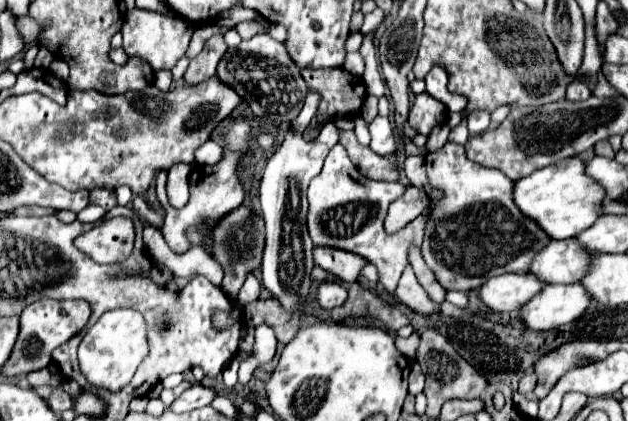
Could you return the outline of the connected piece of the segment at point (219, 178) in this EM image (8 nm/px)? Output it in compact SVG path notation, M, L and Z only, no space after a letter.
M235 123L231 127L231 131L227 133L227 147L223 153L223 159L217 165L197 165L193 167L191 175L189 175L189 201L185 207L175 209L169 205L167 201L167 193L165 193L165 181L167 181L167 171L161 171L157 175L157 199L161 201L163 209L165 209L165 223L161 227L161 233L167 241L167 245L175 253L182 254L193 247L193 243L189 241L189 229L197 229L203 235L203 249L207 251L207 255L211 255L213 249L213 229L217 225L217 221L221 221L221 217L229 215L233 209L237 209L243 203L243 187L241 187L241 179L235 173L235 165L241 157L241 151L253 147L253 133L251 133L251 125L247 123Z

